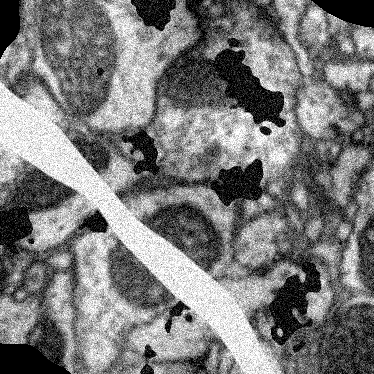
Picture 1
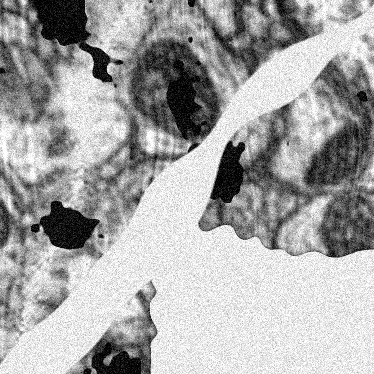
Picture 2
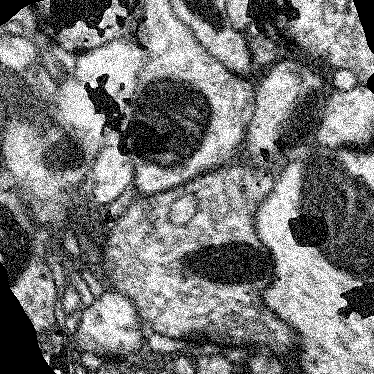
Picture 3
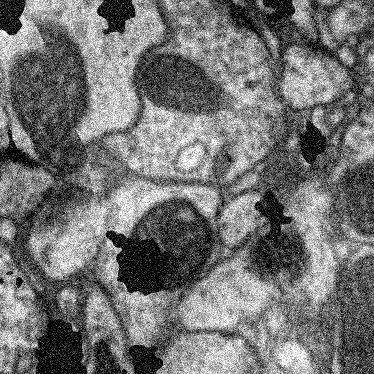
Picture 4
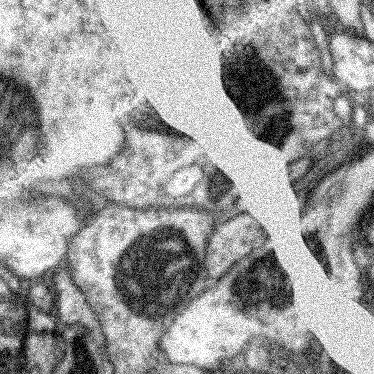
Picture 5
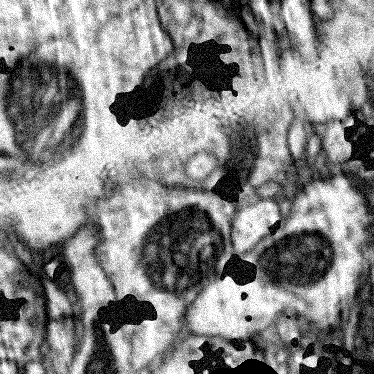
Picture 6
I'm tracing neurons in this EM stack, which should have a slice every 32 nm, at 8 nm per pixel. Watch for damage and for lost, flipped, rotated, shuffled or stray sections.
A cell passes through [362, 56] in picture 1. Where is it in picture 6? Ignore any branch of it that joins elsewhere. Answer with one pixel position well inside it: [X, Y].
[321, 8]

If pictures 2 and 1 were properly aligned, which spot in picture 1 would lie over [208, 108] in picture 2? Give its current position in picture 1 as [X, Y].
[152, 221]

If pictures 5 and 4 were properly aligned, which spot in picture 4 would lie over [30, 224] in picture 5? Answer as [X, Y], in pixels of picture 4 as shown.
[65, 222]

